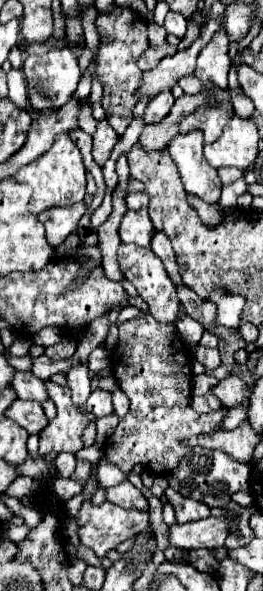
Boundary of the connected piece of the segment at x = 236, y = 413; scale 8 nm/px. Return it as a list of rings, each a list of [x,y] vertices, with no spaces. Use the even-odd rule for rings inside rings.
[[[241,406],[228,409],[228,418],[224,420],[224,426],[226,426],[226,430],[232,430],[246,418],[247,414]]]

